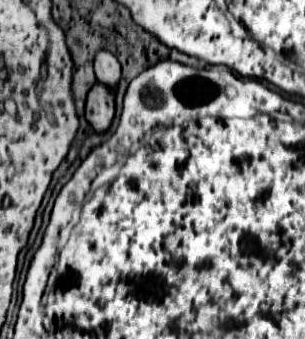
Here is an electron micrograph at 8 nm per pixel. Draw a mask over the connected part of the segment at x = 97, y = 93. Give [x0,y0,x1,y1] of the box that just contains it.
[86,82,114,132]

